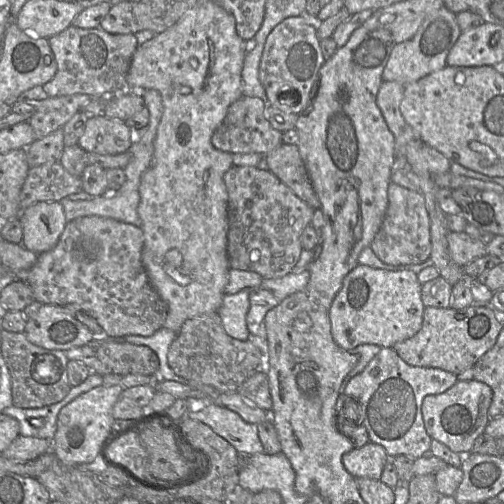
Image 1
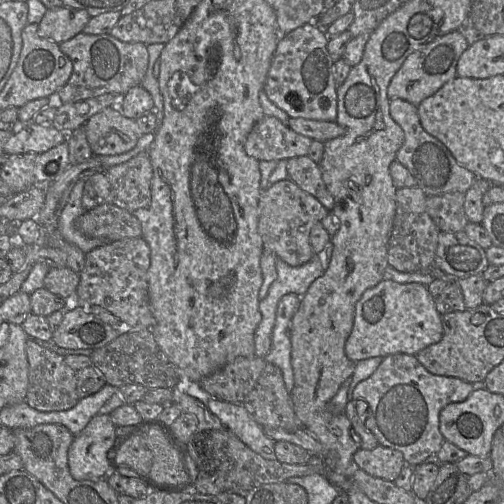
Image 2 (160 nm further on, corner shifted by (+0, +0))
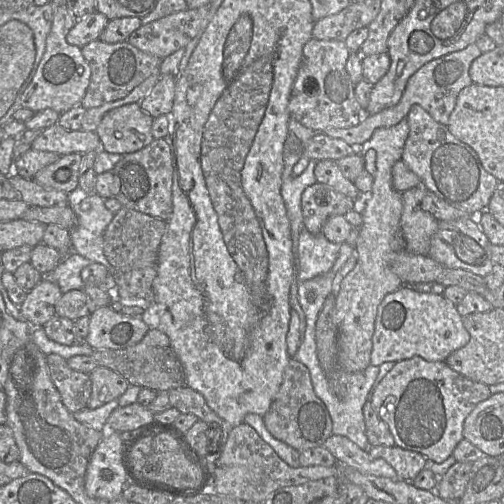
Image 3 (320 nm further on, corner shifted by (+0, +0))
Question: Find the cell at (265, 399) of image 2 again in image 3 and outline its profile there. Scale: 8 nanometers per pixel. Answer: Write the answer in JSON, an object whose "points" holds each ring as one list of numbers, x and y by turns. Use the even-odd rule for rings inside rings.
{"points":[[294,359,286,366,280,388,262,418,266,428,276,439,298,452,323,447,324,442,333,435,331,416,326,405,314,392,308,368]]}

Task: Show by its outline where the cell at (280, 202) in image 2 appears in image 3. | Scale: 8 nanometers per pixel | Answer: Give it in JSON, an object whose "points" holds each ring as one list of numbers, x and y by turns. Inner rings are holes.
{"points":[[316,183,304,190,301,207,305,228,319,234,328,218,354,210,355,201,325,184]]}

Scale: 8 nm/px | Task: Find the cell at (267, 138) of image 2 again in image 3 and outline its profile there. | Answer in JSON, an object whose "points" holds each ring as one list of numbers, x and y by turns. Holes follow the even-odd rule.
{"points":[[289,133,285,142,285,150,301,153,304,157,314,161,337,161,346,156,358,154,356,147,341,139,331,138,324,133,316,133,307,141,302,141,294,134]]}

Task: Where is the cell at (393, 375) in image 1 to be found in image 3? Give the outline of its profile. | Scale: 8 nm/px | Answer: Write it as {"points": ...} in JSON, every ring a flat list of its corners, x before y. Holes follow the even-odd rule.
{"points":[[412,357,396,362,374,387,368,401,387,424,395,446,418,452,427,461,442,463,464,439,463,424,467,416,492,394,488,385,461,375,445,362]]}

